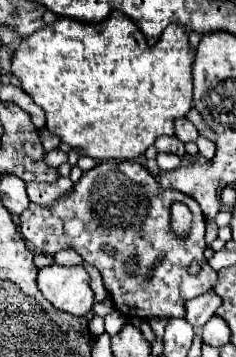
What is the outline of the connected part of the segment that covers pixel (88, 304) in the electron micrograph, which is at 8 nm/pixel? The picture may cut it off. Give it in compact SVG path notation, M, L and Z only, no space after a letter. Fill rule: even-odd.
M46 266L38 272L38 288L58 310L84 316L94 304L90 276L82 266Z

